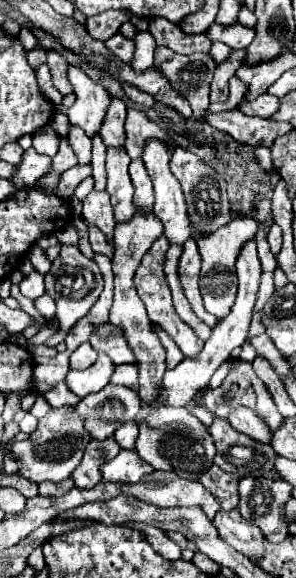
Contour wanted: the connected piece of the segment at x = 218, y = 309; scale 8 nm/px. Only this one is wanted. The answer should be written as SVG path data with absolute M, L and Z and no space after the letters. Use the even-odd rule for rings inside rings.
M232 218L230 224L220 228L214 234L206 234L198 238L194 234L194 240L198 242L200 254L202 254L202 272L200 272L200 292L204 298L204 308L214 314L216 318L224 318L224 300L234 300L236 288L238 288L238 278L234 274L234 262L246 244L246 240L254 240L258 232L258 224L254 218Z

